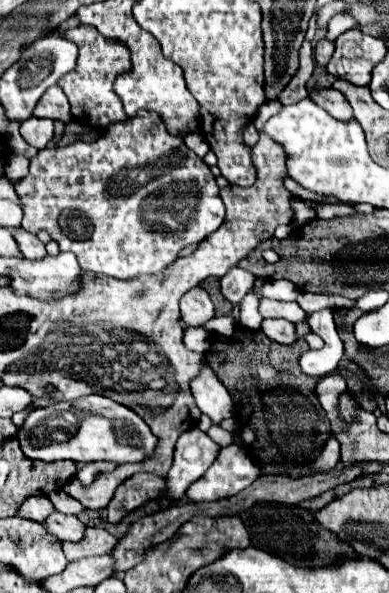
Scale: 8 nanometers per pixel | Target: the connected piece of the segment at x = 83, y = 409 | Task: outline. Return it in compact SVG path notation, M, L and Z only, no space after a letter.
M88 395L70 403L52 403L44 409L32 411L16 431L16 439L28 459L70 459L76 463L136 463L146 455L152 455L156 447L156 437L150 433L150 427L140 417L136 417L132 409L102 395Z

